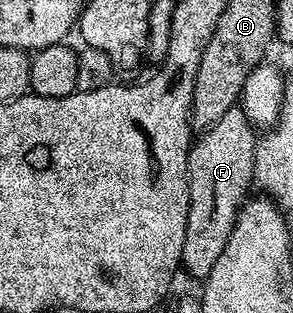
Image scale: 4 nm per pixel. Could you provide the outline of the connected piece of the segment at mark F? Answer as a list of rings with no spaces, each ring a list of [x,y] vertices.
[[[235,106],[216,122],[216,126],[205,129],[202,136],[193,141],[188,158],[188,226],[184,230],[184,250],[181,267],[198,282],[205,281],[216,266],[216,258],[228,246],[232,230],[236,226],[238,212],[247,199],[254,178],[255,125],[251,124],[241,107]]]

